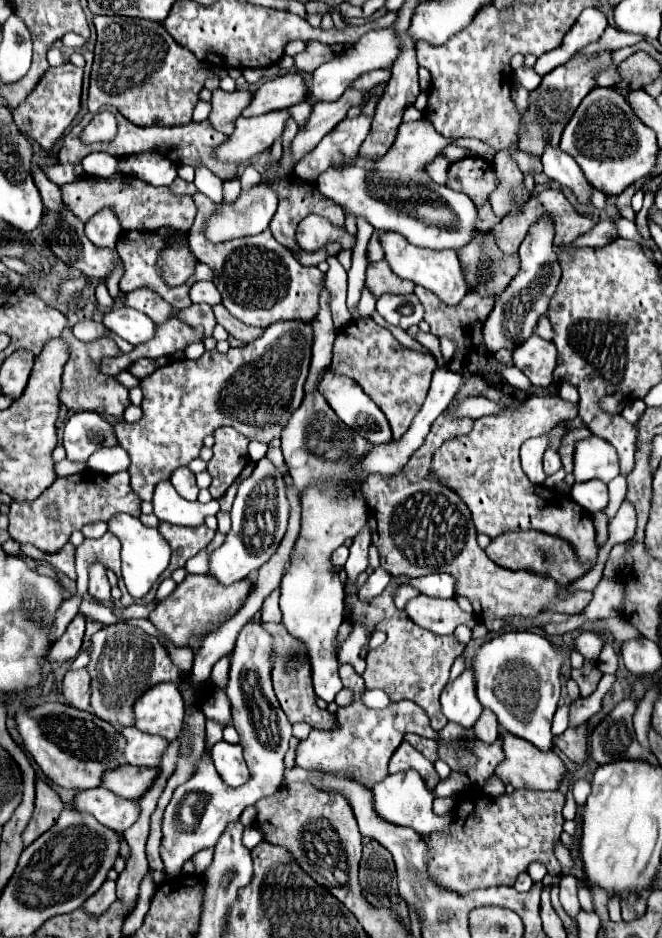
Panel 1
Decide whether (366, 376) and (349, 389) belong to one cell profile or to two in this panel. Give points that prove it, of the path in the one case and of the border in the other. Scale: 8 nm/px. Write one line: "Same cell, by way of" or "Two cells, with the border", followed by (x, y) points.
Two cells, with the border (331, 369), (333, 372), (355, 380), (373, 399), (373, 402), (377, 403)

